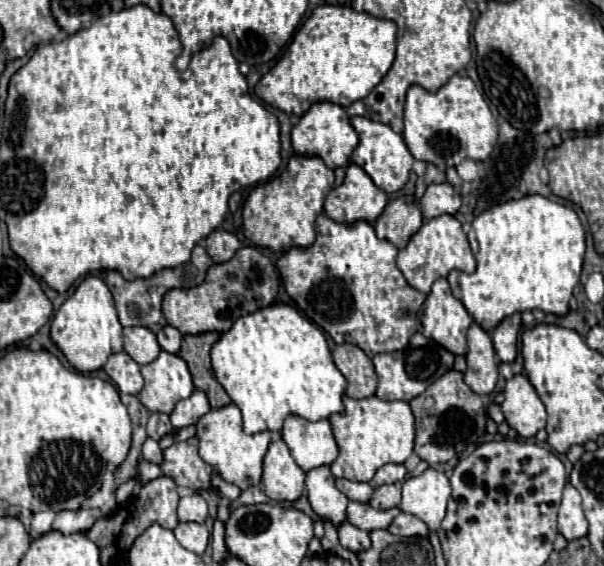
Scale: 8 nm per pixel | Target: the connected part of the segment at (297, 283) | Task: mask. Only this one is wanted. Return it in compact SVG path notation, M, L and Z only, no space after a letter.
M325 213L317 217L315 223L317 237L309 247L291 247L279 261L277 269L285 285L287 295L295 301L299 311L331 335L335 343L353 343L361 347L369 357L379 353L401 351L407 347L411 335L417 331L417 313L425 301L425 293L413 289L399 267L395 265L397 247L385 239L377 239L375 229L367 221L355 221L351 225L329 219Z

